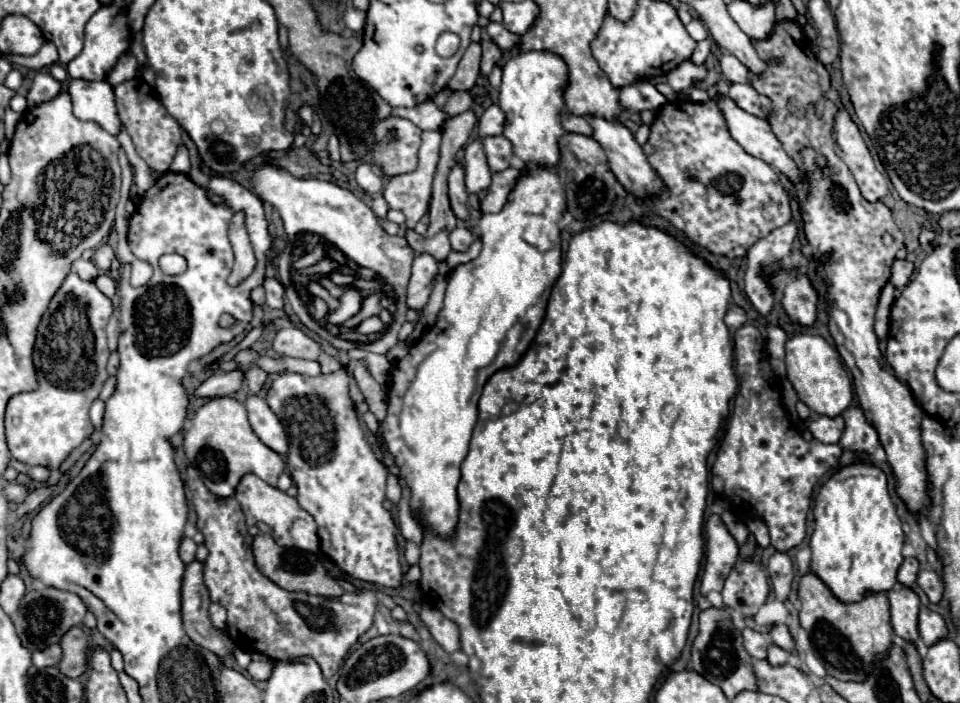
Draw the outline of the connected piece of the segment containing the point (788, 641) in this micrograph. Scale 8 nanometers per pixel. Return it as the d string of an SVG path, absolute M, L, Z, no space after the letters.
M774 625L774 627L770 629L770 637L772 637L774 645L778 645L778 647L782 647L782 649L786 649L786 651L796 653L796 649L794 649L794 641L792 641L792 635L790 635L790 631L788 631L786 625Z

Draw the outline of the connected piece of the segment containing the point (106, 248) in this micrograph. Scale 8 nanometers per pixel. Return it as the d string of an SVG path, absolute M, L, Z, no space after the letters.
M102 245L102 247L98 247L98 249L94 251L94 263L96 263L96 267L98 267L100 271L104 271L104 273L110 271L110 263L112 263L114 257L116 257L116 255L114 255L114 249L112 249L110 245Z

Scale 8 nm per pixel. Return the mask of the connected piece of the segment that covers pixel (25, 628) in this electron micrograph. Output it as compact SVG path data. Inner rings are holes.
M40 587L24 595L24 599L20 601L20 609L12 615L12 623L24 647L28 647L30 651L38 651L38 649L46 649L50 643L58 643L60 637L70 627L82 623L84 615L86 615L86 605L78 595L54 587Z

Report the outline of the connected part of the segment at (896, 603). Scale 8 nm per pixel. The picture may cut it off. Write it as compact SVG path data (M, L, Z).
M896 585L886 595L890 601L890 623L894 633L914 643L918 639L918 609L920 609L918 595L904 585Z

